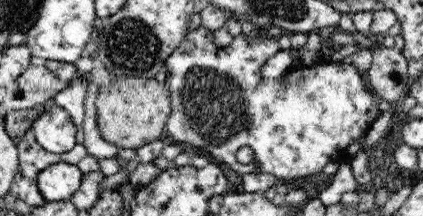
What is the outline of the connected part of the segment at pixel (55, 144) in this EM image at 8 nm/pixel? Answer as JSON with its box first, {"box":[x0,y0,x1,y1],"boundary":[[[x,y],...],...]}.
{"box":[33,106,76,153],"boundary":[[[50,106],[33,124],[37,142],[50,153],[66,153],[76,145],[76,124],[63,107]]]}

